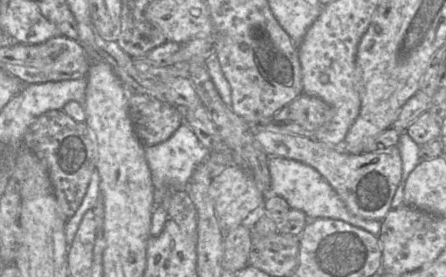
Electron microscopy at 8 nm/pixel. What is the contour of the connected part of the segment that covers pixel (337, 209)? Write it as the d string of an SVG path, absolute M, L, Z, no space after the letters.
M270 157L268 168L271 179L271 194L285 199L291 209L303 211L308 219L342 220L372 234L379 235L382 221L367 220L353 215L331 185L311 166L283 157Z

